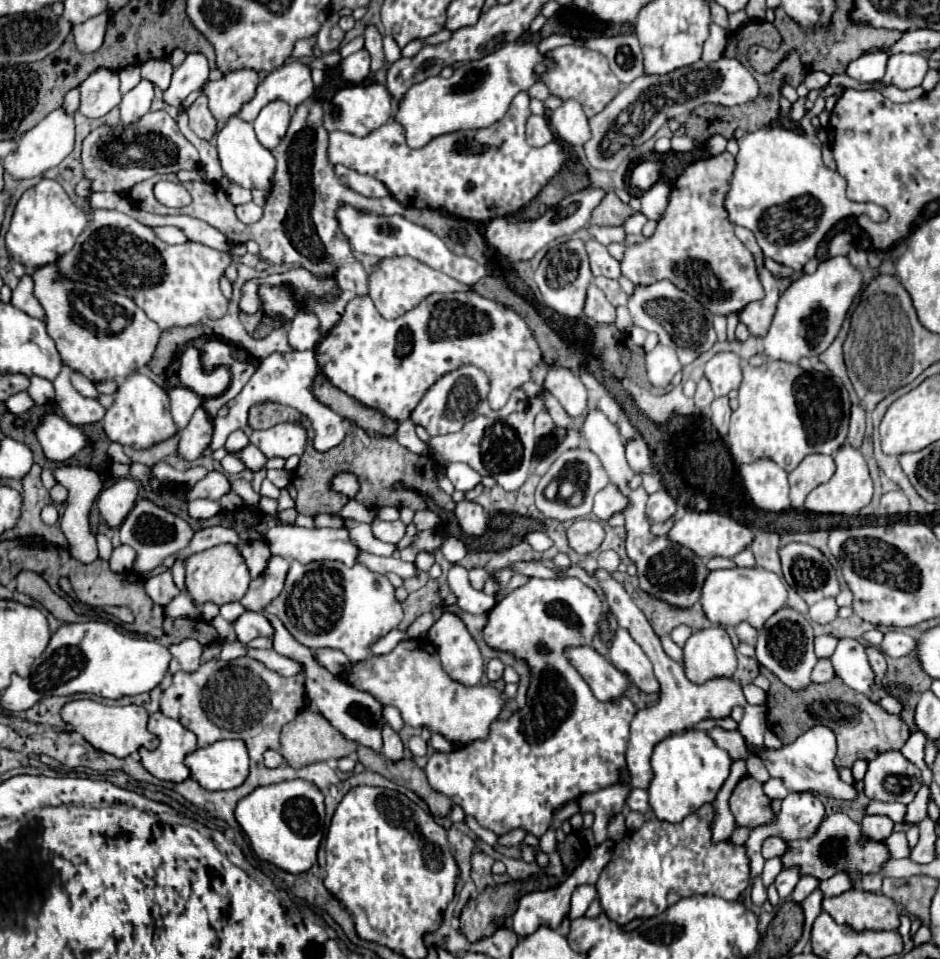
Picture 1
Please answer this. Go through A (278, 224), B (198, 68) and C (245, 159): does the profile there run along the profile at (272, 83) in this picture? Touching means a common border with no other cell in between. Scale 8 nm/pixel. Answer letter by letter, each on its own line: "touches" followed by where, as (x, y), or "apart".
A: touches (301, 104)
B: apart
C: touches (243, 118)

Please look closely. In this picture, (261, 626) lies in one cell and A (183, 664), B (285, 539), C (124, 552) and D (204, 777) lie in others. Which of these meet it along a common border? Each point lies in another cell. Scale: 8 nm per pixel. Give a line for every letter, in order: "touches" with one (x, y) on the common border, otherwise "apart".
A: apart
B: apart
C: apart
D: apart

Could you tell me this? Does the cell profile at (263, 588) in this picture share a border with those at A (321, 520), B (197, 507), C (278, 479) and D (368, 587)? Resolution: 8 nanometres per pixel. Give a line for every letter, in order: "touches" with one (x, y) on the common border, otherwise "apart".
A: apart
B: apart
C: apart
D: touches (282, 586)

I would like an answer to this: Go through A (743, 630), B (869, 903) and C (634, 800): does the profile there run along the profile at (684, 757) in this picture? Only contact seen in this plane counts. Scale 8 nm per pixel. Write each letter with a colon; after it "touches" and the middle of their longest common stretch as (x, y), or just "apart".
A: apart
B: apart
C: touches (648, 798)

